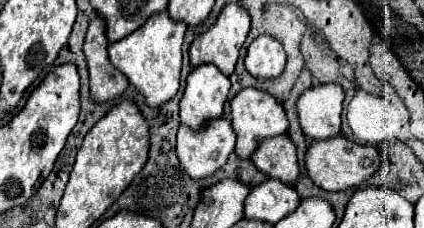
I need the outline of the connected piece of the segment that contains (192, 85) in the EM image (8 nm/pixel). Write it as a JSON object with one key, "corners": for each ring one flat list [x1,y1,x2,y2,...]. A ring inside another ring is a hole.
{"corners":[[198,65,188,73,186,89,180,99,182,125,190,129,202,127,204,121,222,115,230,81,216,65]]}

